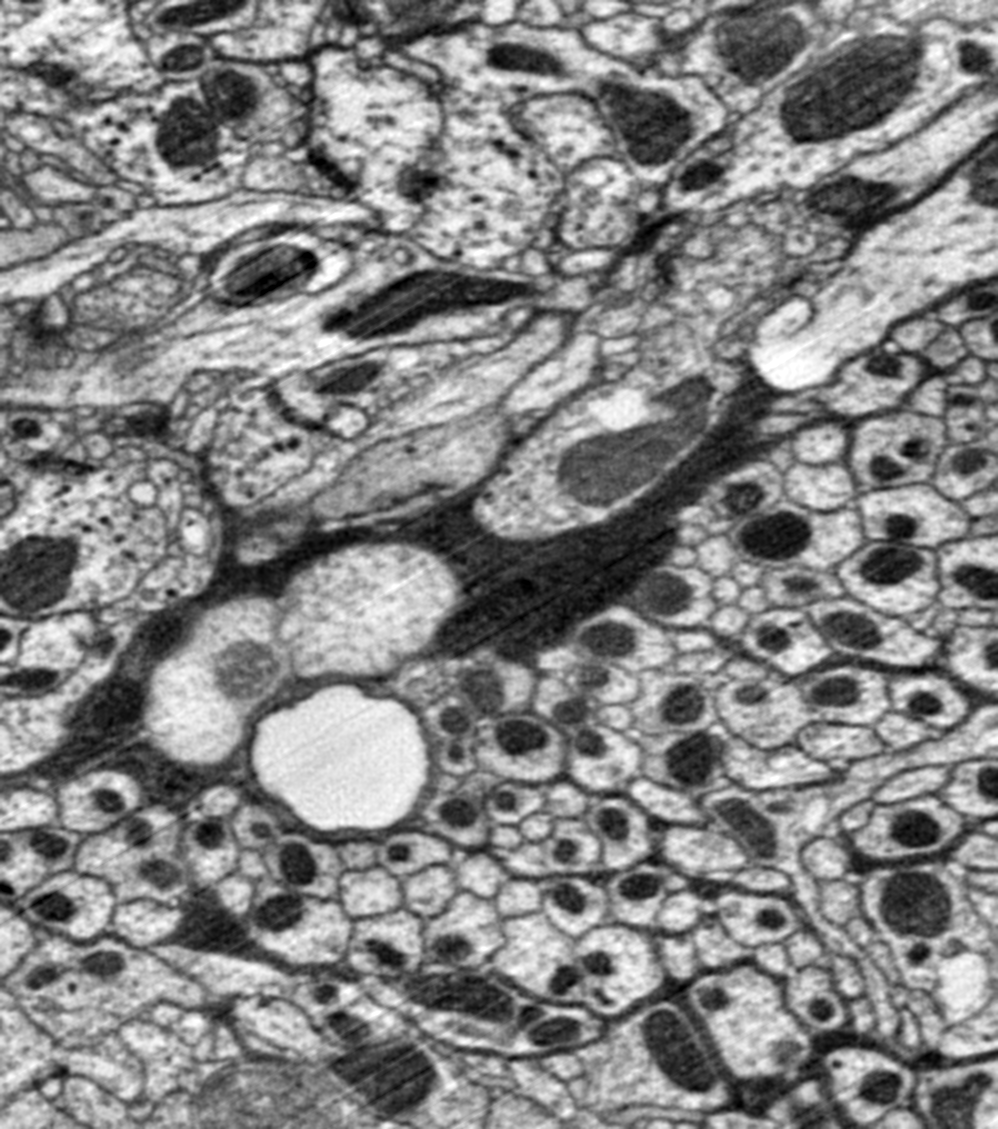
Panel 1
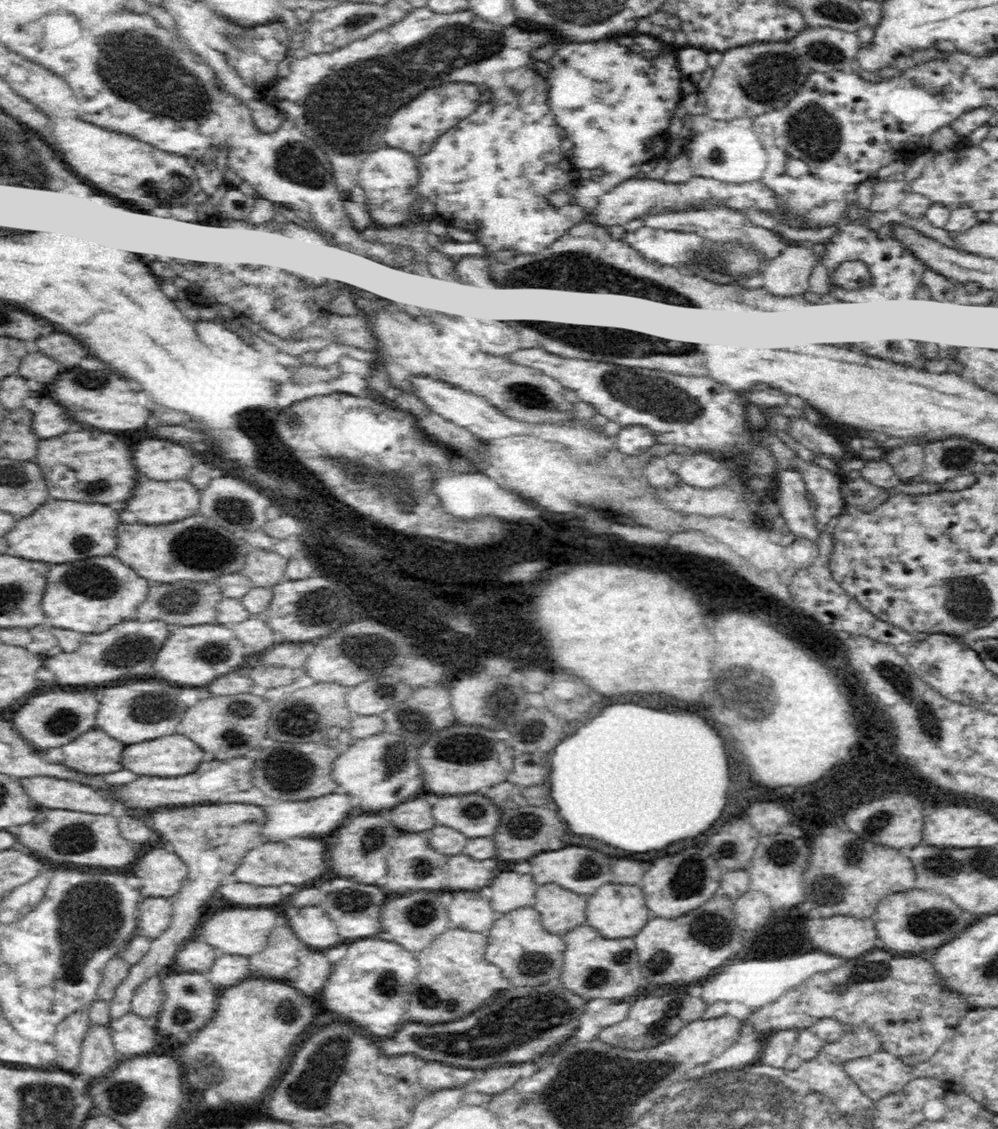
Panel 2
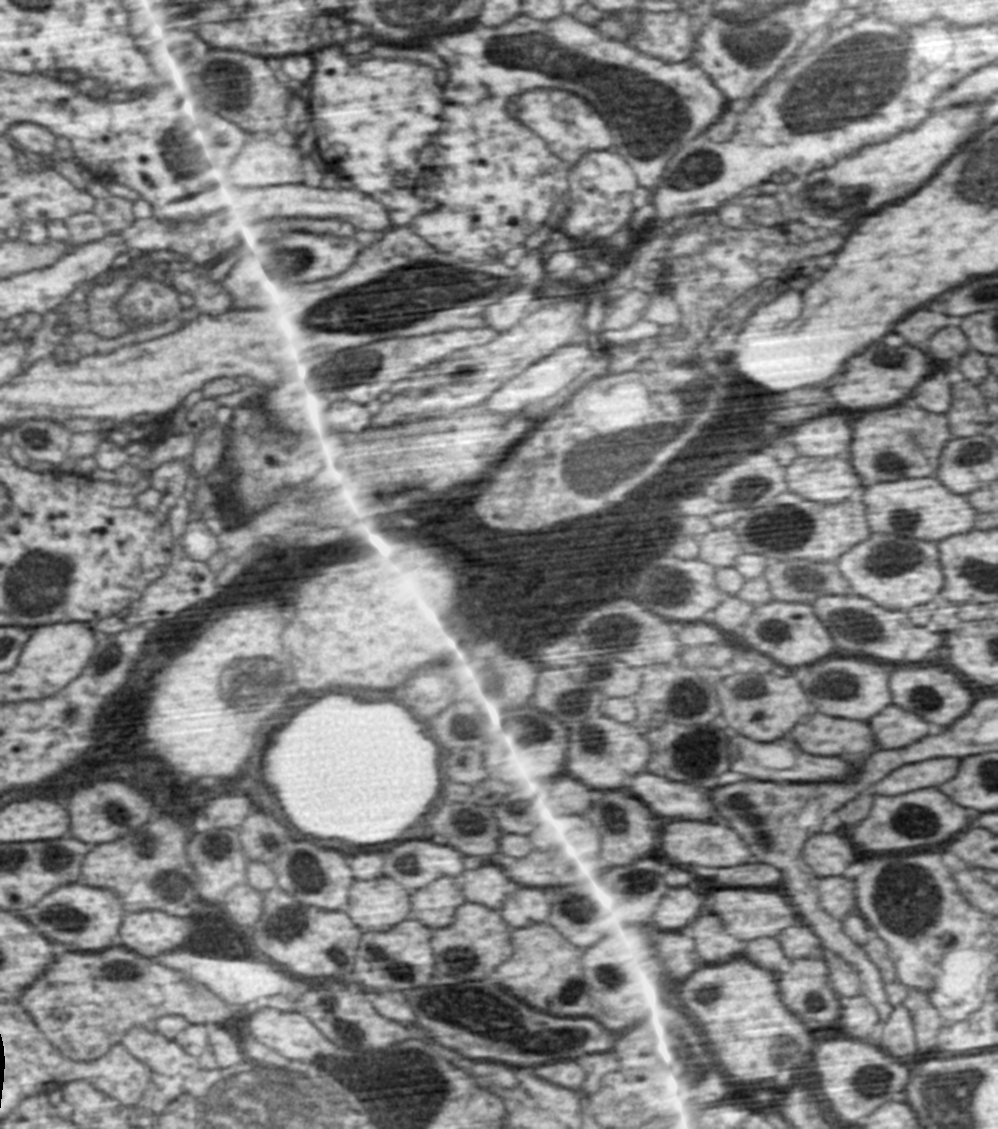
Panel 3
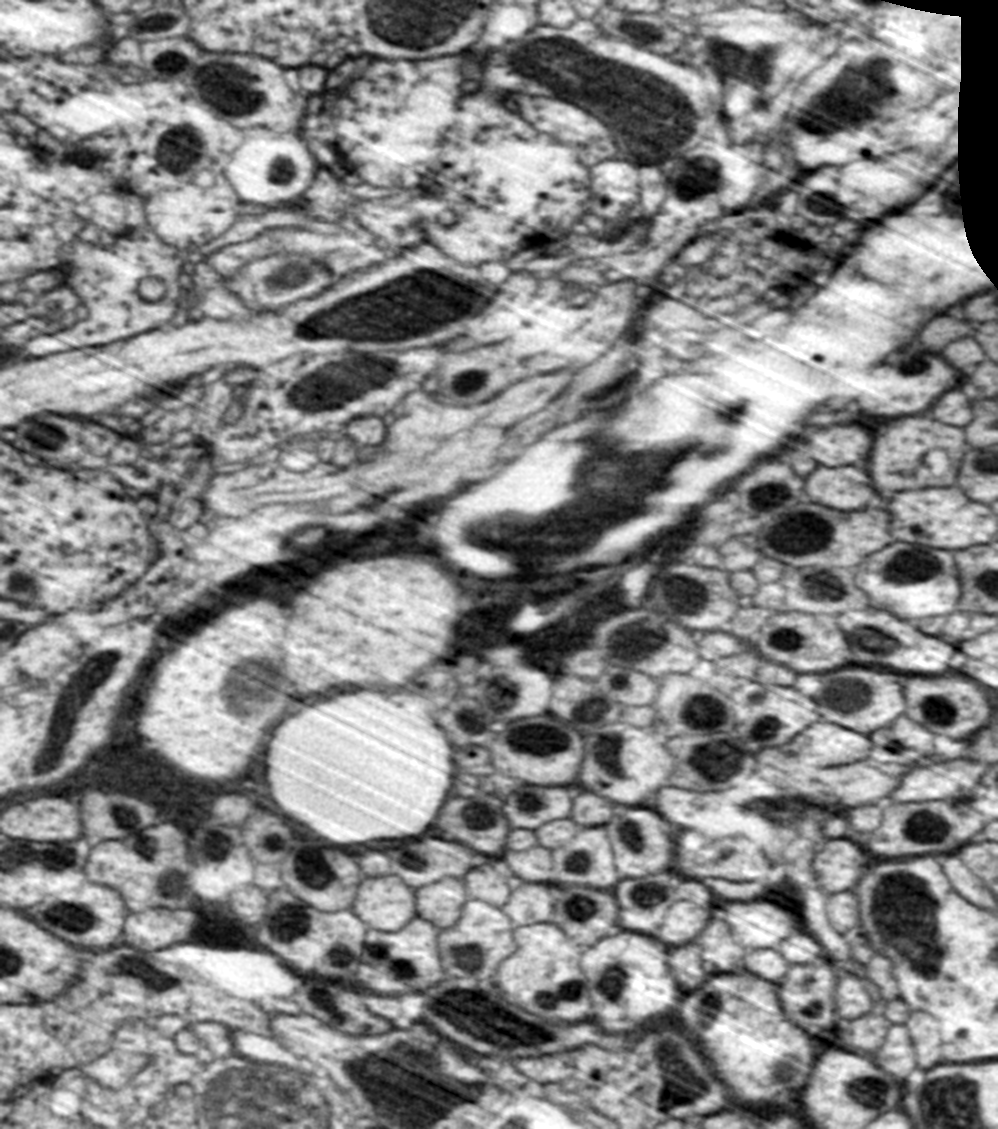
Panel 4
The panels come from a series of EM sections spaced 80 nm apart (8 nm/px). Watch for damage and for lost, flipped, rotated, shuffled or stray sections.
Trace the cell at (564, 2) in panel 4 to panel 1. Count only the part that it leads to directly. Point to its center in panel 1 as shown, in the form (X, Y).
(542, 11)

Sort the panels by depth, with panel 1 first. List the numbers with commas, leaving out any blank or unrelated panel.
1, 3, 2, 4

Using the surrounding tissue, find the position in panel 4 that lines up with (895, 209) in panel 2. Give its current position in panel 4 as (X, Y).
(103, 221)

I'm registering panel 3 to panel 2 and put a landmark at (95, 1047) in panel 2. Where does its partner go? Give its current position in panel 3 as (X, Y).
(897, 1033)

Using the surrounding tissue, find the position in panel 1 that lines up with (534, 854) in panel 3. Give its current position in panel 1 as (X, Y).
(529, 847)

